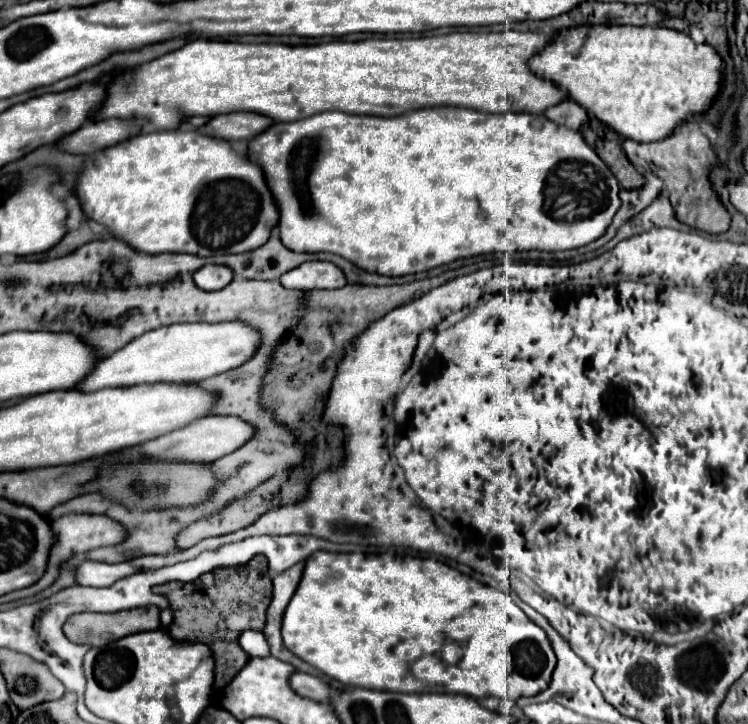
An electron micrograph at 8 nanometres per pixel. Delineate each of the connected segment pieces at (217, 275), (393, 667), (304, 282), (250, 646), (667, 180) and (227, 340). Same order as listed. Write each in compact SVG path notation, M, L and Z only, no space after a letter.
M208 264L194 272L194 282L202 290L220 290L228 286L232 278L234 278L232 268L222 266L222 264Z
M314 552L306 560L306 568L302 574L302 580L286 606L284 620L282 620L282 638L284 644L304 662L312 664L326 676L344 682L348 686L360 686L360 688L372 688L372 690L394 690L394 692L454 692L454 694L466 694L474 698L482 696L498 696L506 700L518 700L520 696L536 696L550 684L550 674L556 666L556 656L552 652L550 640L546 632L536 626L514 602L512 598L498 590L484 586L476 582L470 576L460 574L458 570L434 560L434 558L412 558L412 556L396 556L392 552L384 554L336 554L336 552Z
M304 262L298 268L282 274L280 282L284 288L296 290L332 290L346 286L344 272L332 262Z
M246 630L246 632L240 634L238 642L240 642L240 646L244 648L244 652L246 652L248 656L268 656L268 654L270 654L268 642L264 640L264 634L262 634L262 632Z
M682 122L668 138L658 142L636 144L634 140L624 140L622 148L634 166L644 168L664 180L664 188L680 222L708 234L720 234L728 230L728 212L708 182L708 170L716 162L716 154L712 152L710 140L700 132L696 122Z
M240 320L234 322L186 322L150 330L114 352L78 384L80 390L100 390L108 386L134 386L144 382L200 382L220 372L232 370L252 358L260 348L260 332Z

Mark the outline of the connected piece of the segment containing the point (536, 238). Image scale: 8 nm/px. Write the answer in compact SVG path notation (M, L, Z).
M434 106L408 110L400 116L384 118L384 116L356 116L346 112L320 112L304 120L296 122L276 122L266 128L262 134L248 142L248 152L256 160L256 164L264 170L266 184L274 196L274 202L280 212L278 230L280 240L286 248L294 252L332 252L344 256L358 268L366 272L376 272L384 276L402 276L416 274L436 266L444 266L458 258L488 254L488 252L518 252L518 250L544 250L544 252L560 252L578 248L600 238L616 208L620 208L618 190L620 184L610 174L608 166L598 158L598 154L584 144L584 138L566 126L550 122L542 114L526 114L526 112L504 112L504 114L488 114L474 108L460 106Z

